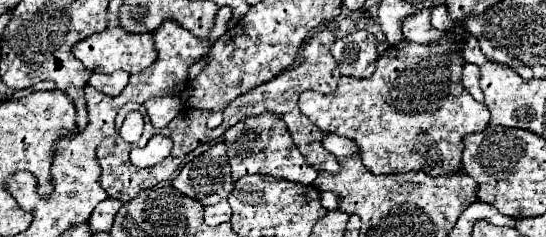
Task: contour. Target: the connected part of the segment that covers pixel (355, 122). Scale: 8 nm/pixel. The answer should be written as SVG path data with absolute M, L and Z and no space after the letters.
M456 24L452 30L444 32L446 38L442 38L442 42L430 42L430 44L416 44L416 42L410 42L410 40L404 40L400 44L394 44L390 46L380 58L378 58L378 64L376 64L376 72L370 76L370 78L364 78L364 80L358 80L358 78L352 78L352 76L344 76L340 78L338 82L338 88L336 92L332 94L318 94L314 90L308 90L304 94L300 94L300 110L324 132L332 132L332 134L338 134L338 136L344 136L344 138L350 138L354 140L360 148L362 148L362 162L364 166L372 172L372 174L398 174L398 172L410 172L410 170L422 170L430 176L444 176L444 174L454 174L454 172L460 172L462 168L462 142L468 134L476 134L476 132L482 132L488 122L490 122L490 110L476 102L462 86L462 64L466 64L466 60L460 56L460 50L462 50L462 38L466 38L466 30L462 24Z

